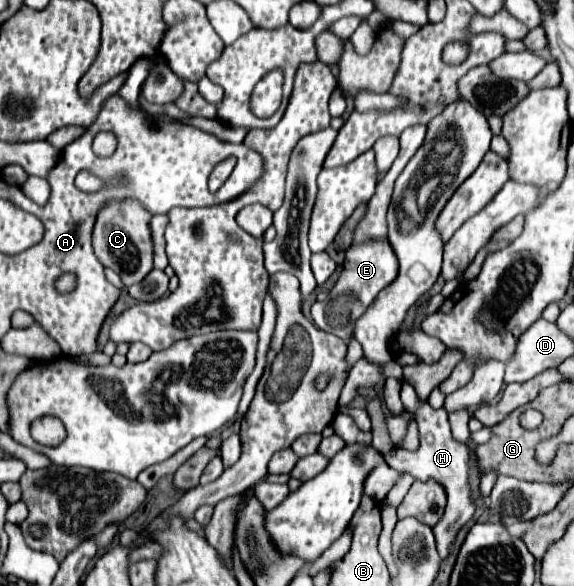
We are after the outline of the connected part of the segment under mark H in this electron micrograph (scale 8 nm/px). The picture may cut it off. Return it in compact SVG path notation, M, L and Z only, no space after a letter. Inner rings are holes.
M403 381L403 387L401 387L401 401L403 401L405 409L415 413L421 445L417 451L405 451L405 449L395 451L393 449L391 453L385 455L385 463L401 473L413 475L419 481L435 479L439 485L445 487L447 507L445 507L443 517L439 519L439 523L433 527L433 535L437 541L439 557L447 559L447 555L451 553L451 547L455 545L459 529L475 515L475 509L477 509L475 497L473 497L473 491L469 485L469 447L465 443L459 443L453 439L451 427L449 427L449 417L447 417L445 409L431 409L427 403L419 403L413 385L407 381Z

